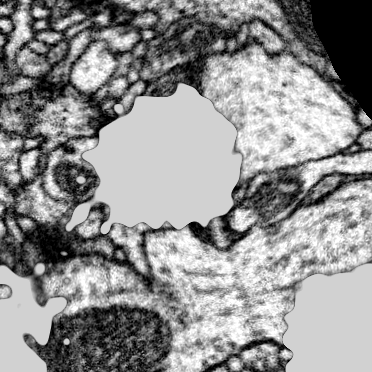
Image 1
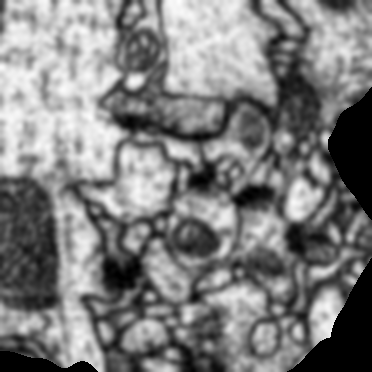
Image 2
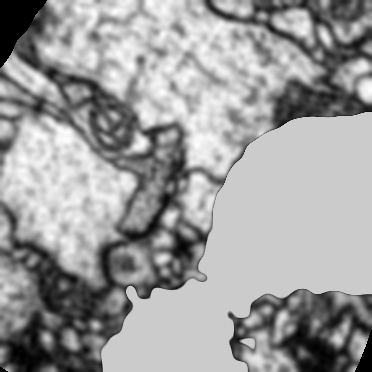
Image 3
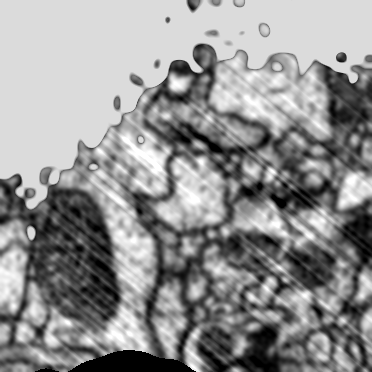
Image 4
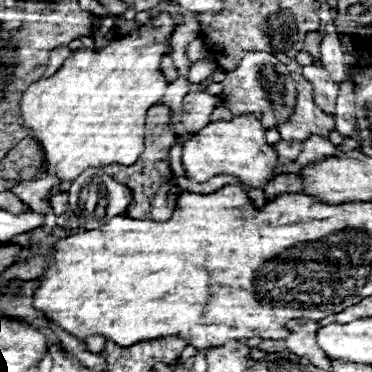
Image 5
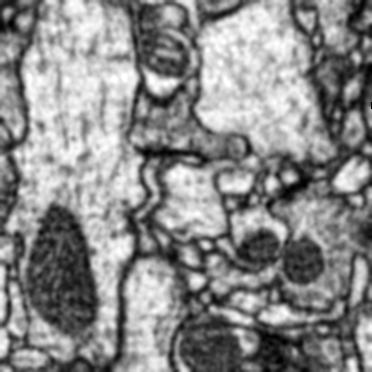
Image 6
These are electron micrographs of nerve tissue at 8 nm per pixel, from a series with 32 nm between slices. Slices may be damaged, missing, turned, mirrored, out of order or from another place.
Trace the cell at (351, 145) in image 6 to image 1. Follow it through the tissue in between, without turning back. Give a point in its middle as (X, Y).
(119, 38)

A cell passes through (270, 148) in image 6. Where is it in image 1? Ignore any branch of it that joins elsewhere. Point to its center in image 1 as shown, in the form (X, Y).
(284, 112)

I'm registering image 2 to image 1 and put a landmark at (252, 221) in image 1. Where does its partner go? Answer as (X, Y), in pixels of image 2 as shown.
(129, 73)

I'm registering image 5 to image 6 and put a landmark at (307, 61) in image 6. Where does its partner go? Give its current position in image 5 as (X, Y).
(89, 52)

